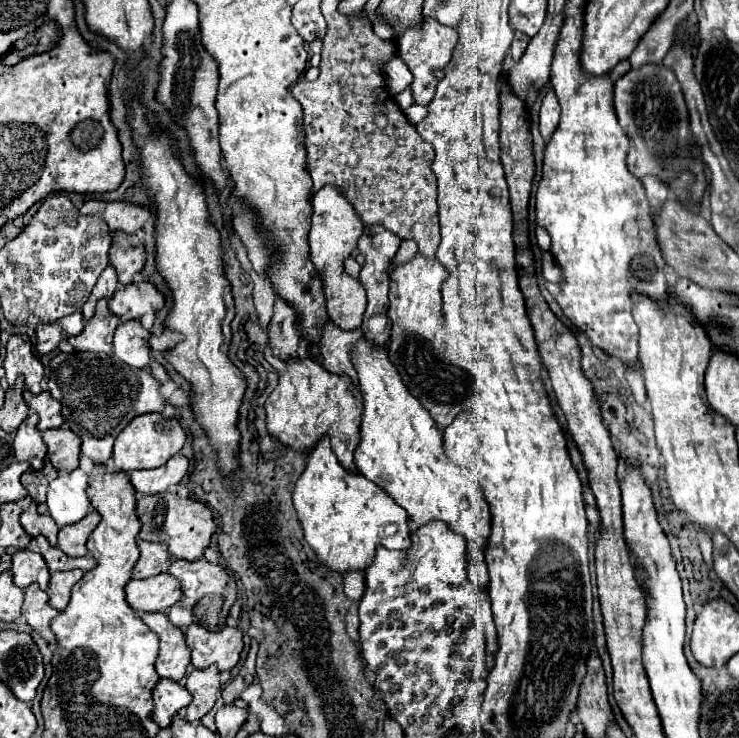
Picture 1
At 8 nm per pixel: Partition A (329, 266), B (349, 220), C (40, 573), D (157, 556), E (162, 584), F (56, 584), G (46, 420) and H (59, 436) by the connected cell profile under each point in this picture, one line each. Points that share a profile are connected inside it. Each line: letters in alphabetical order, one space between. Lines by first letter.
A B
C
D
E
F
G
H

